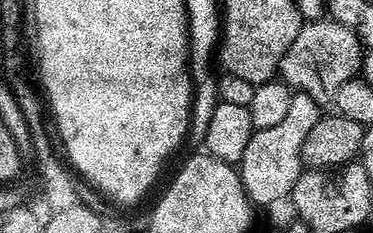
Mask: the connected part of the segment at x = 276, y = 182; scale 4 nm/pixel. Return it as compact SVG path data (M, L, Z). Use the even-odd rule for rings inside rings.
M293 93L290 100L290 109L279 124L261 130L253 129L250 144L242 154L238 163L240 179L244 191L253 207L272 206L291 195L294 184L302 173L302 140L306 140L306 132L318 124L322 117L321 103L316 102L308 94Z

